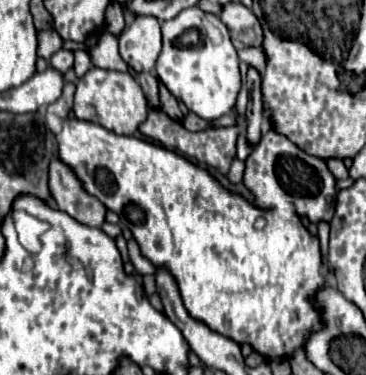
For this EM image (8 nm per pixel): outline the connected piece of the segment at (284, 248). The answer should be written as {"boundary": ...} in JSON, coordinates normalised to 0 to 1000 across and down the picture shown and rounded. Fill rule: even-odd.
{"boundary":[[[175,317],[169,328],[169,349],[153,360],[153,403],[158,403],[158,424],[186,440],[213,483],[224,488],[230,509],[240,520],[257,520],[262,531],[273,531],[284,541],[290,557],[322,568],[328,579],[328,600],[333,605],[350,605],[388,669],[393,685],[404,685],[426,712],[448,712],[459,717],[486,765],[492,765],[492,787],[497,787],[497,803],[503,803],[503,819],[514,824],[514,835],[563,861],[574,877],[639,904],[645,915],[683,915],[694,925],[694,936],[716,941],[727,957],[749,957],[749,952],[787,952],[787,941],[798,941],[803,931],[825,925],[831,909],[842,904],[842,893],[852,883],[869,883],[880,877],[885,867],[874,861],[874,824],[852,808],[863,776],[885,760],[885,739],[874,728],[874,712],[880,712],[880,691],[874,691],[874,653],[869,653],[869,632],[852,632],[825,589],[814,584],[809,563],[792,552],[792,547],[776,547],[776,552],[754,552],[754,557],[738,557],[738,563],[716,563],[705,552],[694,552],[689,541],[678,541],[672,531],[661,531],[656,520],[639,520],[628,509],[617,509],[563,451],[546,451],[536,440],[525,440],[519,429],[508,429],[497,413],[475,408],[475,403],[459,403],[437,387],[421,387],[421,381],[404,381],[393,371],[377,371],[377,365],[344,365],[344,360],[317,360],[295,344],[284,344],[279,333],[268,328],[251,328],[251,323],[219,323],[219,317]],[[699,584],[721,584],[727,600],[716,611],[699,611],[694,595]]]}

